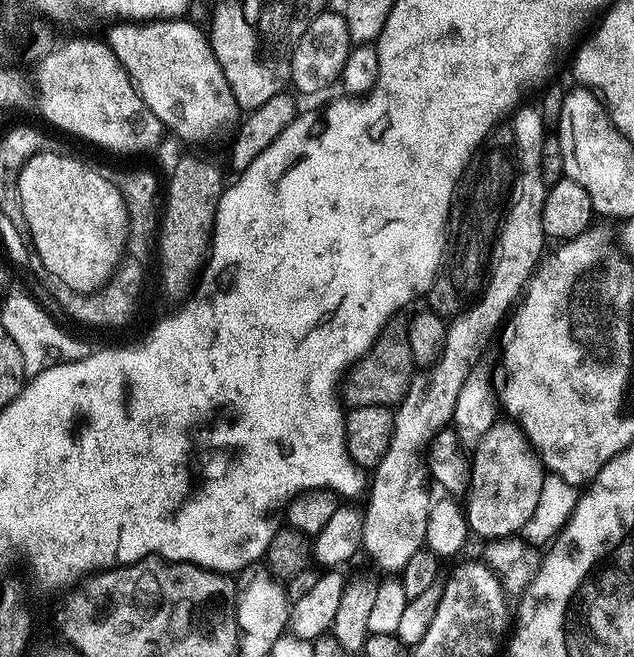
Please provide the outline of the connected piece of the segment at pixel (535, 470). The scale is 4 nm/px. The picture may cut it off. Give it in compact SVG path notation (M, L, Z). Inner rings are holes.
M519 426L486 430L471 453L470 491L467 493L466 515L469 529L488 538L512 538L523 533L526 522L538 510L538 498L542 495L542 482L546 469L540 462L535 448Z

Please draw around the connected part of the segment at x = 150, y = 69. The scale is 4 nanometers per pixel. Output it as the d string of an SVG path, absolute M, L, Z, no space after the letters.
M168 18L163 22L120 22L106 35L106 43L118 62L128 72L146 106L162 121L165 129L188 144L208 144L219 138L223 132L231 133L238 124L236 99L214 58L212 41L196 24L187 18Z

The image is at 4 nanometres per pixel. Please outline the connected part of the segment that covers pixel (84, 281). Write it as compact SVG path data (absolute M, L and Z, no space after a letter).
M47 150L25 164L19 185L21 214L27 224L27 235L45 273L60 278L76 293L99 293L115 275L128 247L128 211L122 194L112 185L111 179L72 156L59 156L54 150Z

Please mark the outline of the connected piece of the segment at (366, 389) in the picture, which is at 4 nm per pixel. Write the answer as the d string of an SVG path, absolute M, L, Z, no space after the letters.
M397 314L386 322L374 346L353 365L342 386L342 400L352 408L362 406L396 406L404 399L417 371L414 354L410 352L409 321Z

